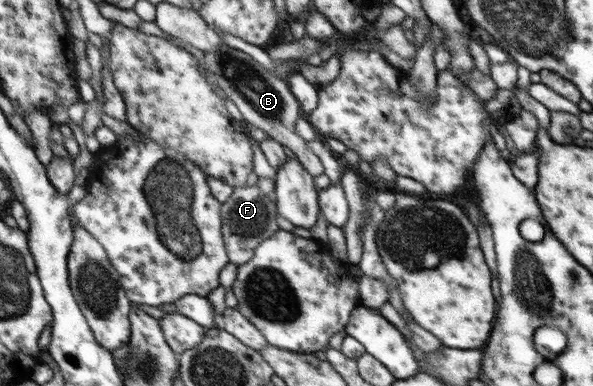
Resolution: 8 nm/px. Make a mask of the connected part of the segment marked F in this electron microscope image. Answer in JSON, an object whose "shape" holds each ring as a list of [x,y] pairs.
{"shape":[[[257,185],[235,186],[232,195],[221,204],[221,231],[229,262],[236,265],[246,264],[254,256],[255,248],[279,230],[277,207],[272,194],[260,193]]]}

